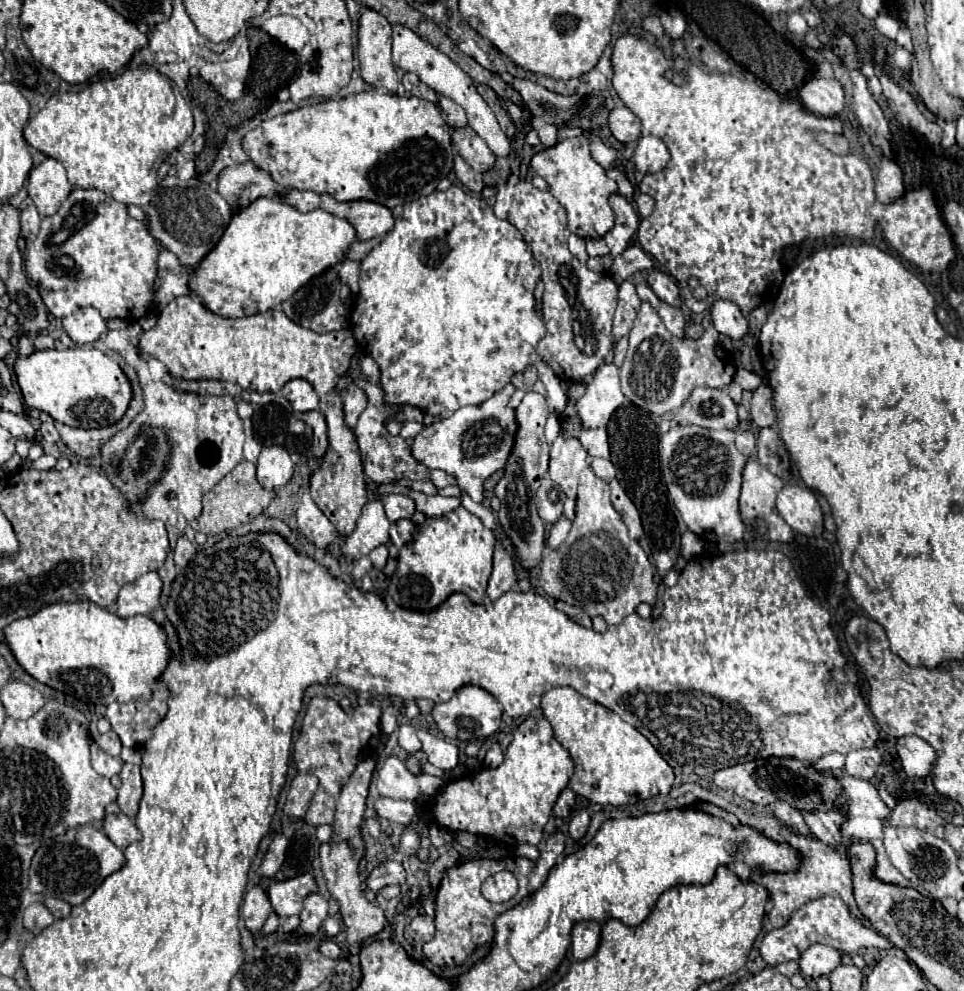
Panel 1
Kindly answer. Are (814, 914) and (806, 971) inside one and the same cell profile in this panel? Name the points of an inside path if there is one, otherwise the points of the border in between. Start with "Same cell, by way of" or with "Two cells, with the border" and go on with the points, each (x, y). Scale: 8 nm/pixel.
Two cells, with the border (798, 961), (801, 953), (815, 943), (830, 945), (842, 954)

